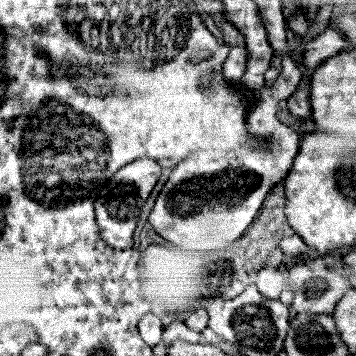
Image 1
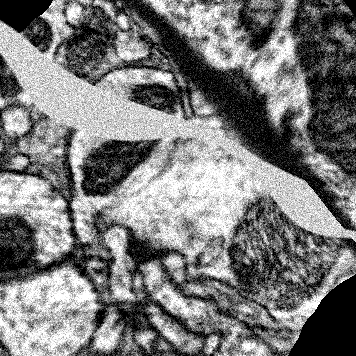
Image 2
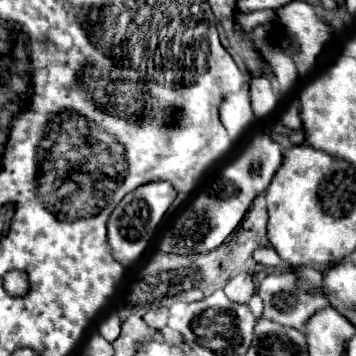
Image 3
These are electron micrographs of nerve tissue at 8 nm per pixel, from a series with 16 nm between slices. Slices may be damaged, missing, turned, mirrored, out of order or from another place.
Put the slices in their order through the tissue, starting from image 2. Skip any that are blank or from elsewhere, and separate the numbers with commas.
2, 1, 3

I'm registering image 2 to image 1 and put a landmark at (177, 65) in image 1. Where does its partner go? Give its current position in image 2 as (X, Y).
(226, 230)

